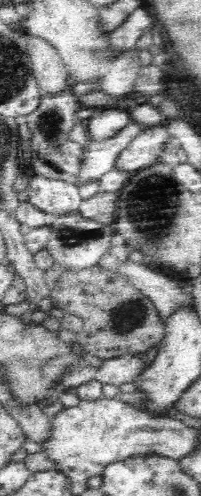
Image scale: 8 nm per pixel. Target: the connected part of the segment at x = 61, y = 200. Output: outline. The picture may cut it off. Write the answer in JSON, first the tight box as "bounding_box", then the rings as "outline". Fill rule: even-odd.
{"bounding_box":[25,175,82,216],"outline":[[[31,175],[25,191],[29,195],[28,200],[50,216],[75,211],[82,202],[74,183],[50,177]]]}

